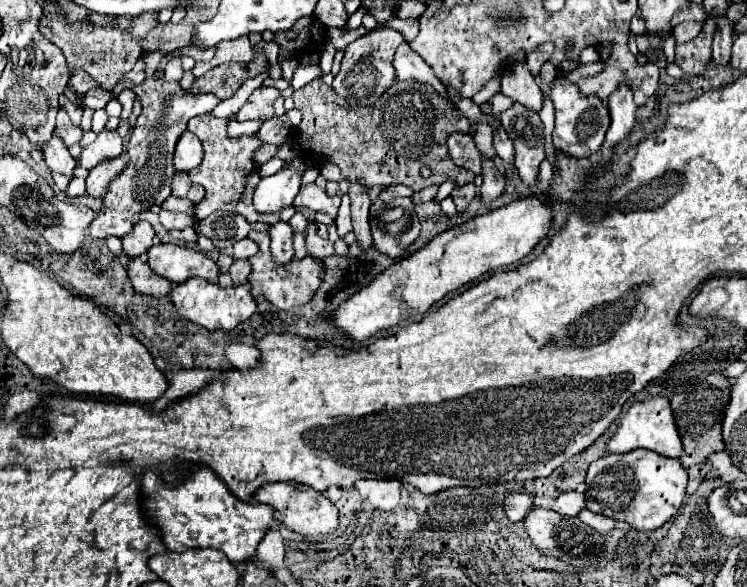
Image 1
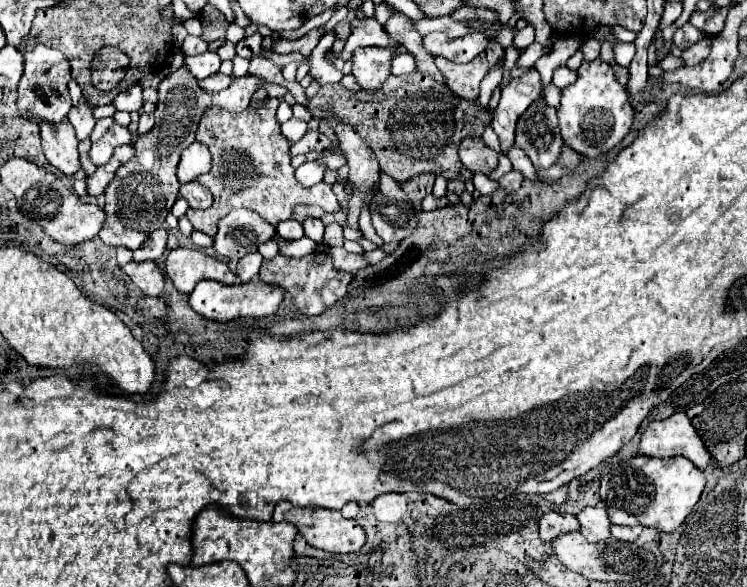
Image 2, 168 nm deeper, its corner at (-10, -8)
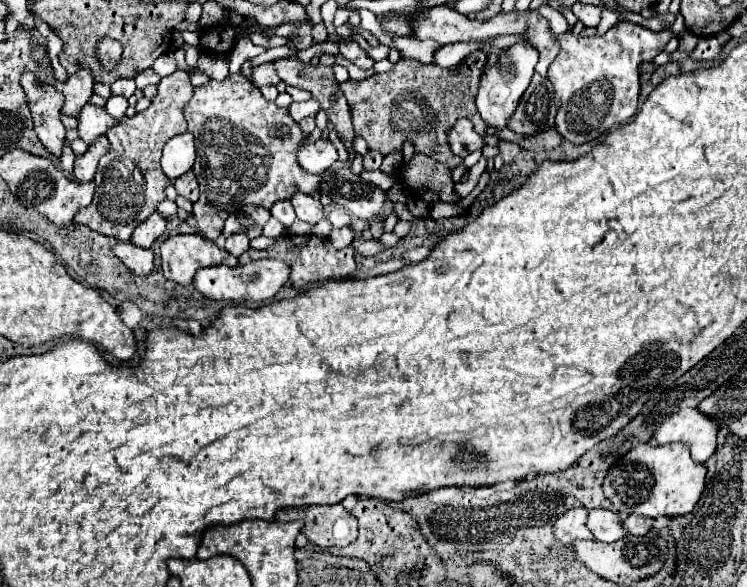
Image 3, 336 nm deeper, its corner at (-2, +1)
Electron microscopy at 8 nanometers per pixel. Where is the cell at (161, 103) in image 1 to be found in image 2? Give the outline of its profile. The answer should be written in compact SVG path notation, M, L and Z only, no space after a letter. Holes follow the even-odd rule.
M186 67L166 75L158 85L158 105L156 105L156 123L154 127L140 135L134 141L134 159L116 171L114 181L106 187L106 221L98 237L112 247L128 247L138 249L148 235L160 227L166 227L166 215L170 213L176 197L178 197L178 177L176 177L176 163L180 163L180 151L194 141L194 133L200 121L200 115L208 107L226 107L226 111L238 113L248 107L252 93L264 87L268 89L270 97L284 97L288 91L280 85L266 83L254 75L238 77L220 93L206 93L198 87L196 79L190 75Z

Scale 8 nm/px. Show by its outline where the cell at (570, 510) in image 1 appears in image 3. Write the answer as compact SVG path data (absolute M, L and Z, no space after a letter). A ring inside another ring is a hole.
M590 510L588 516L588 528L600 542L616 542L620 538L628 536L628 530L622 526L622 516L612 510Z

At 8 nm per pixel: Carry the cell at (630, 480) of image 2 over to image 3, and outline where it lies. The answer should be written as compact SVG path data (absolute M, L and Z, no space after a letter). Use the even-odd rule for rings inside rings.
M638 444L616 466L610 468L608 476L604 478L602 488L604 488L606 498L614 504L614 508L618 508L618 512L626 512L626 514L636 512L640 516L658 518L658 516L688 514L700 500L700 496L704 492L704 484L706 484L706 466L692 460L688 446L684 446L684 444L658 444L658 446Z

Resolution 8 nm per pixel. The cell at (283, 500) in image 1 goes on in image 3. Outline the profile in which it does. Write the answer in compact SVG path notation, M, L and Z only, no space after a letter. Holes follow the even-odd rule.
M342 504L334 506L306 506L306 508L286 508L276 512L276 520L304 520L304 534L310 542L330 548L330 546L348 546L358 536L356 518L344 510Z

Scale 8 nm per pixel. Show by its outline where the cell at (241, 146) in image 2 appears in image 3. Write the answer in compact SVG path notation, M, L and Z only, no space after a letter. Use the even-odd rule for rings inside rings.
M230 74L222 82L210 80L194 88L192 100L184 106L184 118L196 142L196 162L192 170L200 184L200 198L194 204L194 216L200 234L208 240L216 240L222 234L228 214L240 210L246 204L270 208L272 202L288 200L294 192L316 194L316 190L320 188L322 178L304 172L296 160L300 144L308 138L308 134L302 132L298 122L294 122L288 108L278 108L274 102L266 100L262 92L252 86L252 82L242 74Z

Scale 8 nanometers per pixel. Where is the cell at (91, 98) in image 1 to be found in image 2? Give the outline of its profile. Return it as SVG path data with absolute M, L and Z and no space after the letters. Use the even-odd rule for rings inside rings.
M132 85L124 93L118 93L112 101L116 111L140 111L142 109L142 87Z

